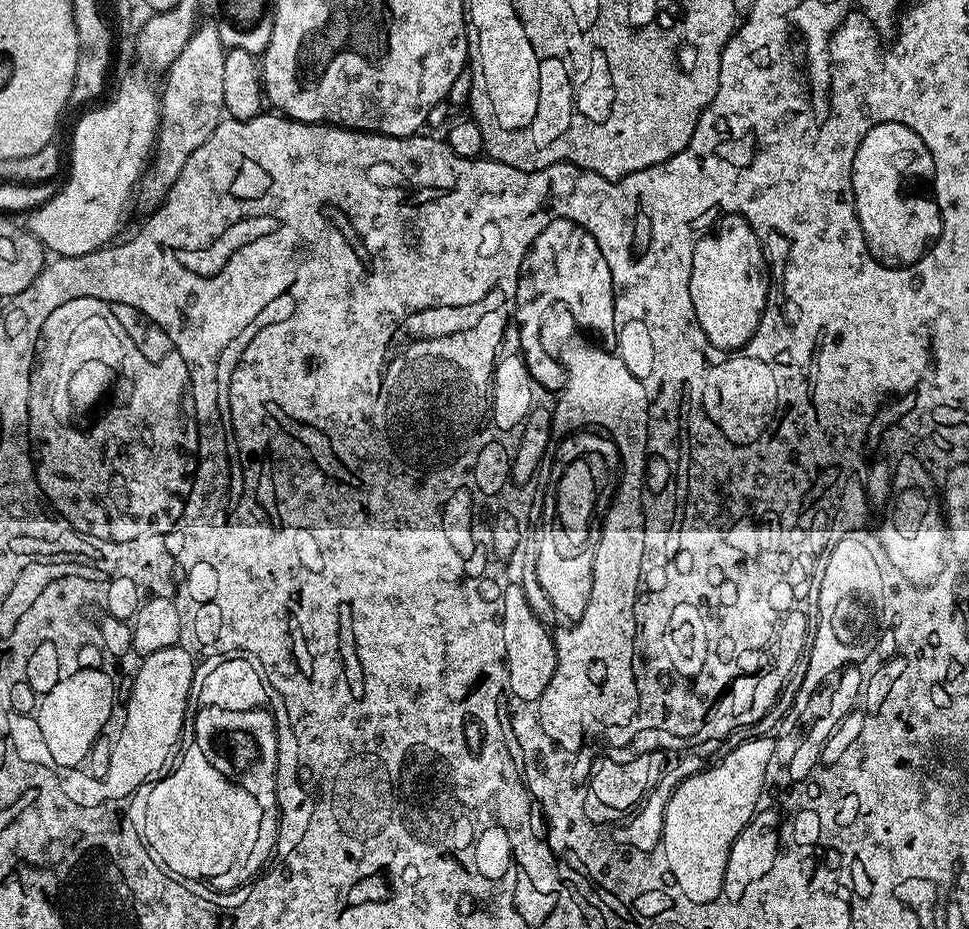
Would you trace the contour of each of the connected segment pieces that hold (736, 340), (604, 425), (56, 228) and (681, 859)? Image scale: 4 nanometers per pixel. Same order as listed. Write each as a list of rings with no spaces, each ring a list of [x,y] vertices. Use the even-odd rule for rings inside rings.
[[[725,214],[724,224],[720,224],[720,232],[716,236],[708,236],[696,252],[696,272],[692,272],[692,300],[696,300],[696,312],[700,312],[700,320],[704,320],[704,328],[708,328],[708,336],[716,340],[716,344],[724,344],[724,348],[732,348],[732,344],[744,344],[748,340],[748,332],[756,328],[756,316],[760,316],[760,304],[764,304],[764,268],[760,268],[760,252],[756,252],[756,240],[752,240],[752,232],[740,224],[740,216]]]
[[[564,340],[560,348],[552,348],[552,352],[560,352],[557,361],[564,367],[565,386],[554,400],[551,409],[551,431],[557,436],[579,433],[581,430],[599,430],[607,434],[612,424],[644,424],[648,421],[648,395],[642,390],[638,380],[630,370],[626,370],[626,362],[621,362],[615,352],[607,352],[604,347],[592,345],[584,348],[580,340]]]
[[[140,76],[130,77],[129,80],[126,81],[125,84],[122,85],[121,88],[117,90],[116,97],[114,97],[113,100],[110,101],[109,104],[105,106],[105,108],[96,108],[96,109],[95,108],[96,107],[93,107],[91,110],[88,110],[88,111],[93,110],[93,112],[86,113],[85,116],[82,117],[81,120],[77,122],[76,129],[74,129],[72,132],[72,169],[70,169],[68,172],[69,180],[65,182],[64,186],[62,184],[62,187],[59,190],[57,190],[57,192],[54,194],[54,196],[52,198],[50,198],[48,201],[46,201],[39,208],[33,208],[31,211],[29,211],[27,213],[27,216],[26,216],[26,227],[27,227],[28,231],[34,233],[34,235],[37,238],[39,238],[41,244],[44,245],[45,249],[47,249],[47,251],[49,253],[55,254],[56,256],[85,256],[86,254],[90,254],[91,252],[93,252],[94,250],[98,250],[99,248],[108,247],[109,244],[113,243],[113,241],[115,241],[117,239],[116,231],[119,230],[120,223],[122,223],[123,220],[127,218],[128,207],[131,206],[132,200],[133,200],[133,204],[134,204],[134,193],[137,191],[138,185],[140,183],[140,177],[143,176],[144,169],[148,167],[150,161],[152,159],[153,151],[156,147],[156,132],[158,129],[160,129],[160,96],[158,95],[157,89],[155,92],[155,90],[152,89],[151,86],[148,85],[147,82],[144,81],[142,77],[140,77]]]
[[[756,740],[756,744],[744,744],[744,748],[729,747],[727,752],[728,756],[719,757],[720,764],[697,770],[696,780],[688,780],[680,788],[680,796],[668,796],[663,801],[664,852],[676,868],[679,895],[698,904],[711,904],[720,897],[724,878],[730,872],[724,864],[728,844],[740,832],[740,824],[748,820],[752,804],[760,800],[756,792],[760,792],[760,776],[764,776],[764,760],[768,760],[772,744],[768,740]]]

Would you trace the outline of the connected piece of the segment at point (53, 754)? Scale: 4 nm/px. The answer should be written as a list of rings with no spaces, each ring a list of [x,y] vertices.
[[[80,668],[69,676],[64,676],[48,693],[39,697],[34,708],[36,725],[42,730],[42,742],[46,742],[48,757],[59,768],[80,768],[91,757],[92,748],[101,739],[104,727],[112,716],[112,707],[116,704],[116,684],[108,672],[100,668]]]

